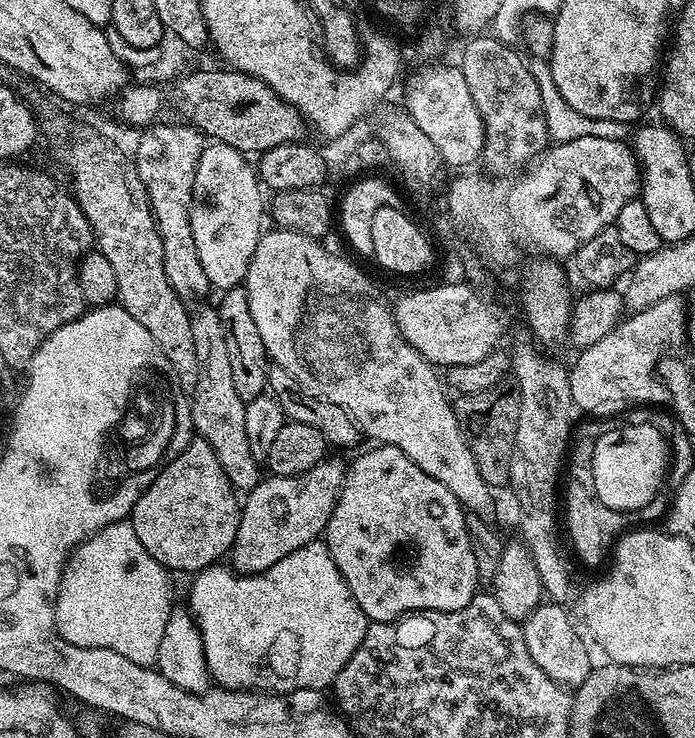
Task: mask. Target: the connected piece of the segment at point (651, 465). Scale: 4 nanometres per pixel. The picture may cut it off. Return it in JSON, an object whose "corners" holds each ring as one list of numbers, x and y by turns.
{"corners":[[624,424,614,426,596,439,590,449,592,455,591,491,601,504,610,510,635,514,660,492,664,484,664,471,668,468,668,444,652,424]]}

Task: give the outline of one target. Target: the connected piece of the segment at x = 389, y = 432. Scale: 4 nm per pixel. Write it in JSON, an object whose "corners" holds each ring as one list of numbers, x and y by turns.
{"corners":[[265,231,261,235,258,246,250,258,250,266,246,270,246,278,242,285,244,291,248,294,250,314,254,318,254,326,258,326,258,334,266,346,269,361,272,364,282,366,282,370,286,370,286,374,294,377,307,392,314,394,314,398,318,398,322,402,334,402,334,406,346,410,367,439,369,436,372,442,377,445,389,444,398,450,402,450,402,454,406,454,406,458,410,458,422,470,426,470,426,474,430,474,430,478,438,478,438,482,442,482,442,486,446,486,446,490,450,490,454,494,454,498,458,498,458,502,464,505,469,513,487,517,488,511,492,508,494,492,482,478,480,473,482,465,480,461,474,458,469,437,460,427,460,420,456,417,454,404,448,401,449,393,442,383,441,373,429,364,426,358,422,358,422,354,418,354,418,350,414,350,414,346,410,346,410,342,398,330,393,309,380,297,380,292,372,285,371,278,358,265,351,264,346,257,335,256,334,253,327,252,320,240,312,240,310,237,297,232,271,231]]}

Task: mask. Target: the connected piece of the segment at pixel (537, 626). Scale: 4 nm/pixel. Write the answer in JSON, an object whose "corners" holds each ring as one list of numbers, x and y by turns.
{"corners":[[542,602,522,621,522,627,526,650,530,650,530,658,534,658,534,663,545,672,546,678,575,690,592,673,594,661,584,645,585,637,582,632,580,637,566,609,563,603]]}

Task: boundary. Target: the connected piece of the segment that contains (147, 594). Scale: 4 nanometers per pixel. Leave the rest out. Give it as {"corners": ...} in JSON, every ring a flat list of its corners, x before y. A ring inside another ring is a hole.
{"corners":[[119,520,100,528,77,544,64,563,60,592,56,595,56,631,66,642,79,648,117,652,122,654,122,658,130,658,130,662,155,665,162,634,166,634,166,622,174,611,171,578,169,569,163,568,158,558,142,546,138,534,134,534,134,526,128,520]]}

